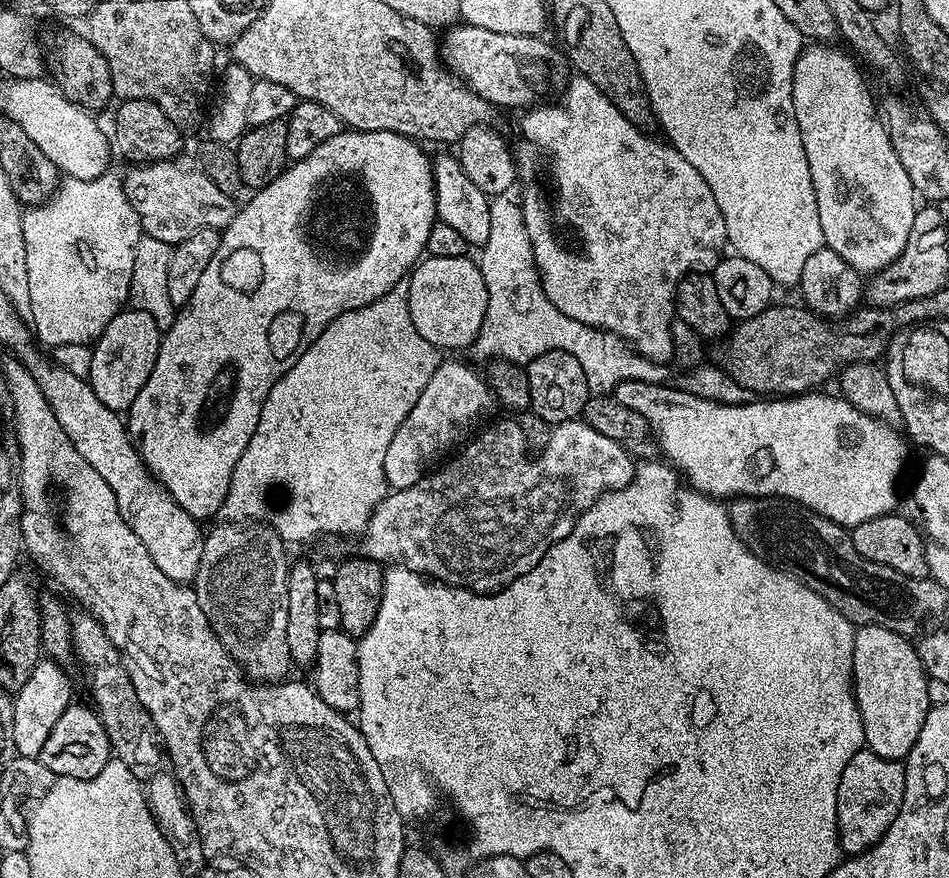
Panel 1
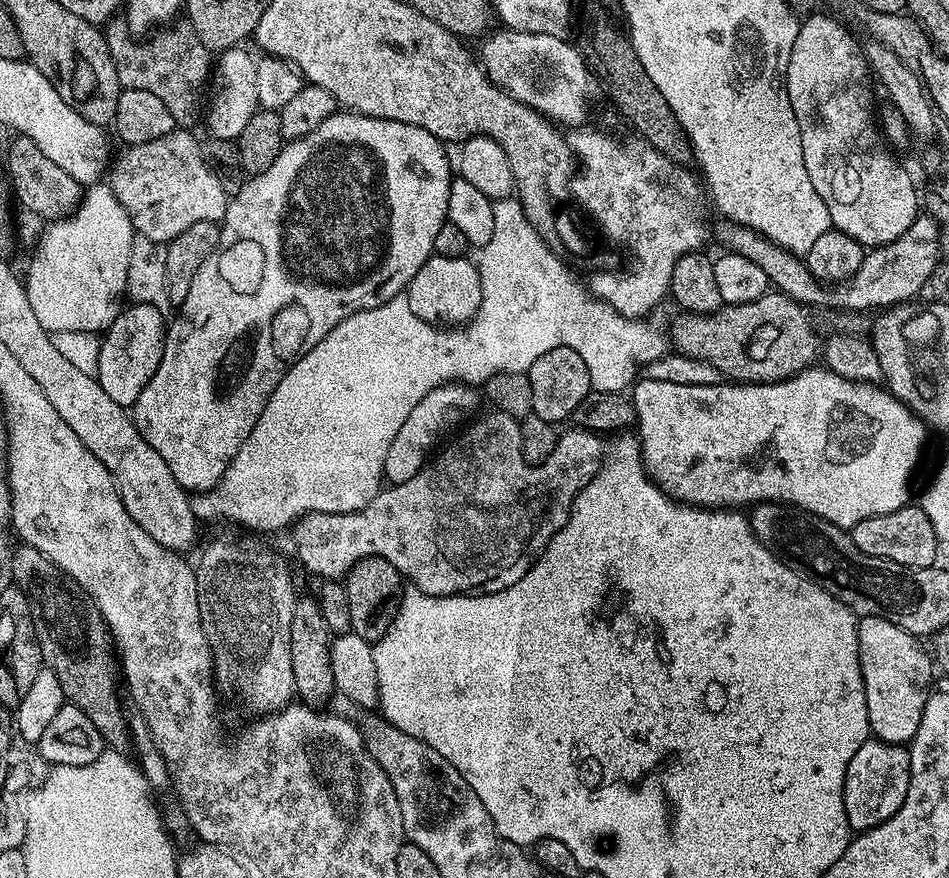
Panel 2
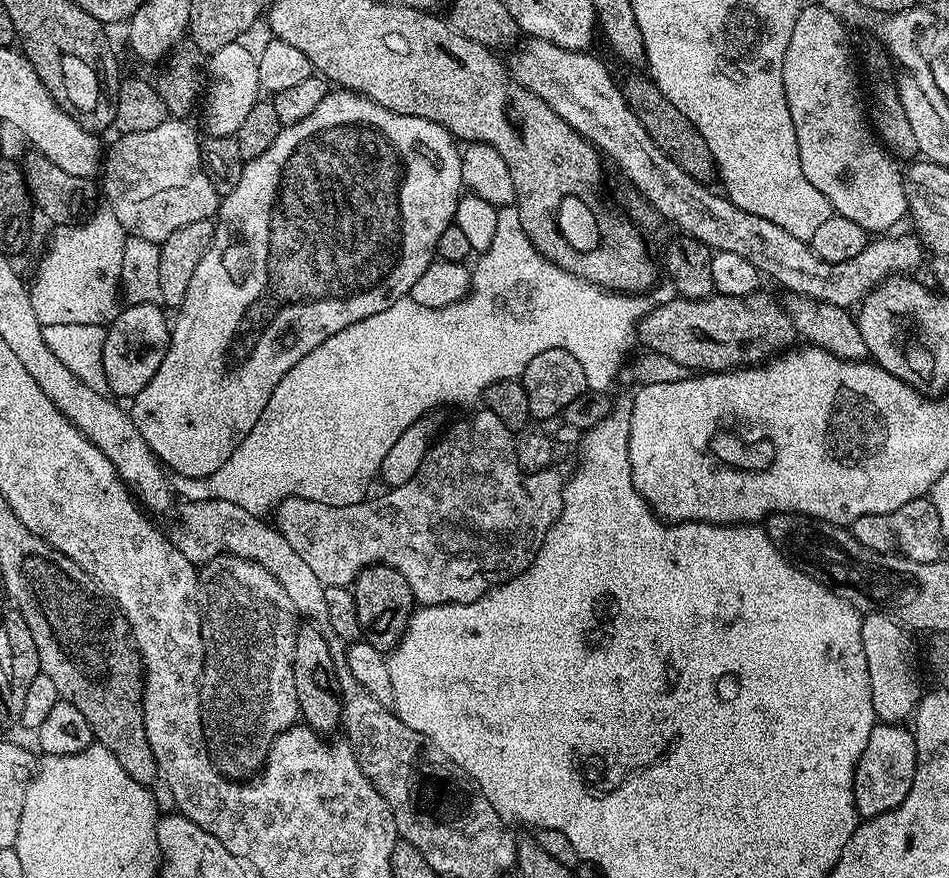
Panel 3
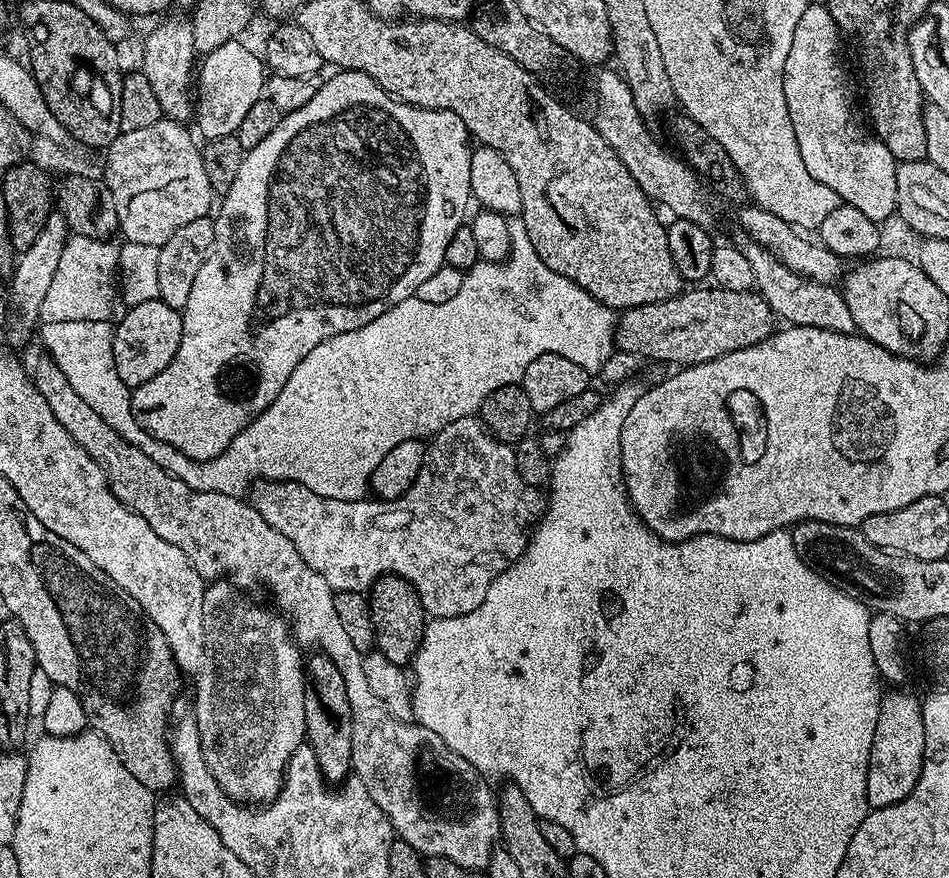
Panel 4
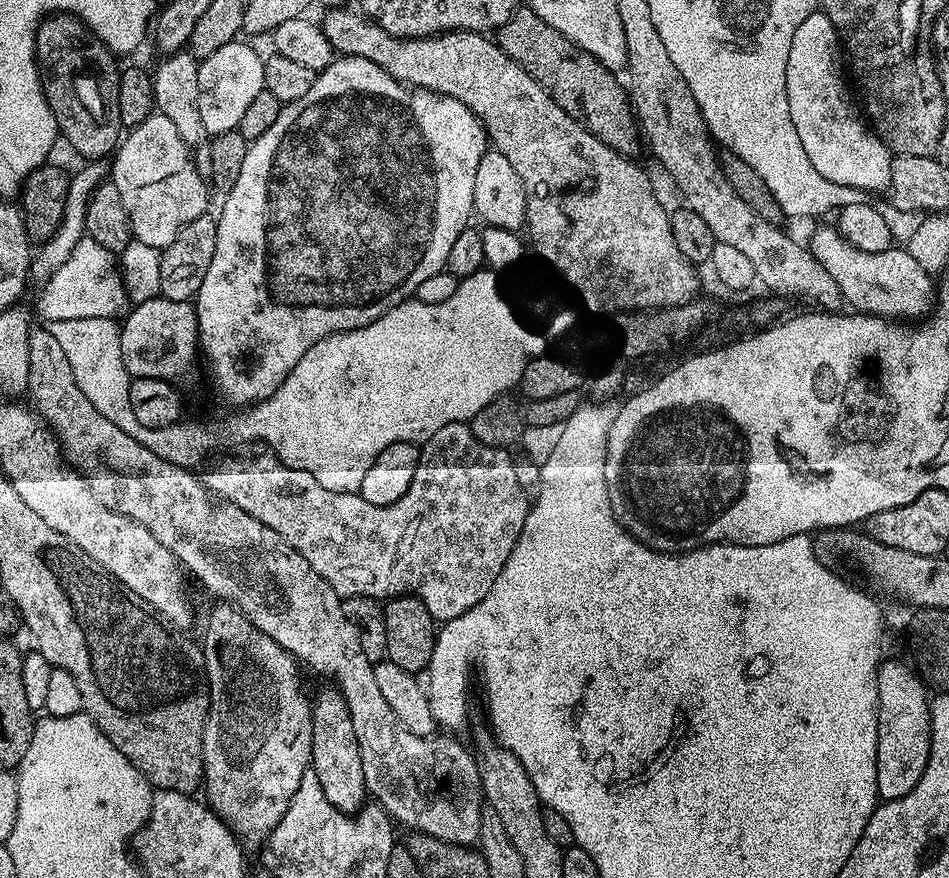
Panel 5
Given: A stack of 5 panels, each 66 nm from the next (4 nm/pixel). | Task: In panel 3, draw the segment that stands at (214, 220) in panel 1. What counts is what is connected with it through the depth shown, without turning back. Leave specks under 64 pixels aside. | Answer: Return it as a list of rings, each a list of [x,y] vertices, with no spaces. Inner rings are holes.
[[[169,118],[162,122],[162,126],[154,126],[154,130],[125,132],[116,138],[120,140],[113,142],[112,149],[107,149],[102,161],[102,196],[108,199],[107,207],[118,218],[127,235],[161,244],[182,226],[215,217],[222,197],[214,190],[208,171],[204,169],[201,137],[196,137],[188,122],[184,118]]]

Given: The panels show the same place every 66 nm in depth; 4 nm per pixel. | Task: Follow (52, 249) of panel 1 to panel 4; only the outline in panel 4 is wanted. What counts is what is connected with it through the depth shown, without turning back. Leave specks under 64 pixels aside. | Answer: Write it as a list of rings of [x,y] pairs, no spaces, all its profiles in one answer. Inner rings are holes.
[[[73,235],[62,250],[62,262],[54,274],[54,282],[50,282],[46,298],[42,298],[40,320],[46,323],[111,321],[118,304],[119,253],[115,243]],[[104,264],[108,264],[108,268],[104,268]],[[100,272],[104,272],[104,276],[100,276]],[[104,288],[108,288],[108,292],[104,292]],[[104,296],[108,296],[108,305],[112,308],[104,308]]]

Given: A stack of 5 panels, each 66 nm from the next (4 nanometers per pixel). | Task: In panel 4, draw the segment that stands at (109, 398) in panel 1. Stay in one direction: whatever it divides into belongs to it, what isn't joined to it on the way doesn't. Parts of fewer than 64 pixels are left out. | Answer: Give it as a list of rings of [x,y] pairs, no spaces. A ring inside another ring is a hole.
[[[151,300],[133,304],[128,313],[120,320],[120,325],[113,331],[114,366],[122,382],[129,390],[139,389],[141,384],[148,384],[178,354],[182,342],[182,315],[177,309],[166,306],[162,301]]]

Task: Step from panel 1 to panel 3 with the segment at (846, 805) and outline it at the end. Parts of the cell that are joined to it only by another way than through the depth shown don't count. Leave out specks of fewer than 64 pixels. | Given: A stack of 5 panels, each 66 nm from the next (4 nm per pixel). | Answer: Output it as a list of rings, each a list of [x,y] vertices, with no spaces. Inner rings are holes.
[[[877,722],[870,734],[870,742],[866,742],[866,750],[862,750],[862,758],[856,767],[854,776],[854,802],[856,814],[860,818],[871,818],[878,814],[892,812],[910,794],[910,786],[914,782],[916,769],[916,737],[907,727],[898,724],[885,724]]]

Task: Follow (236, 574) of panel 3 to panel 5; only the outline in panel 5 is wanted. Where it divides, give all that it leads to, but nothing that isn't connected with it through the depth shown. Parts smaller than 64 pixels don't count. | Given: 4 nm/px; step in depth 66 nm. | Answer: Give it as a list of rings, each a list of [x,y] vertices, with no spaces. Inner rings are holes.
[[[227,602],[217,603],[217,608],[208,616],[208,625],[204,628],[204,679],[208,685],[208,717],[202,730],[202,748],[204,758],[203,791],[208,791],[207,803],[213,812],[232,829],[237,837],[261,836],[267,838],[278,826],[278,822],[286,814],[298,786],[302,782],[302,774],[310,771],[312,763],[312,706],[309,697],[304,697],[300,689],[300,668],[295,656],[289,654],[274,638],[270,638],[262,630],[258,630],[251,624],[248,617],[243,616],[235,604]]]

